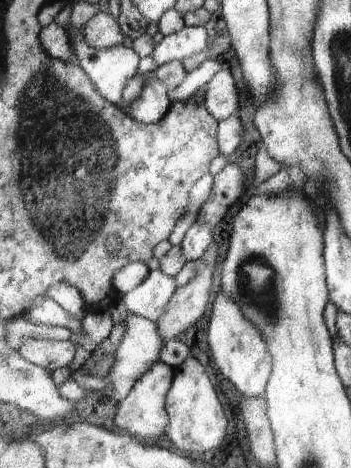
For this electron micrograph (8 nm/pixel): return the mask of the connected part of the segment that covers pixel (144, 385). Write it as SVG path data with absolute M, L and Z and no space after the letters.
M159 361L149 373L141 377L134 385L130 394L121 402L114 420L114 427L119 431L127 431L141 441L155 444L157 439L167 435L170 427L170 413L168 412L168 396L174 387L177 370L166 361Z

